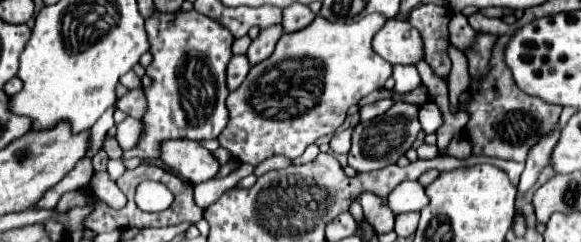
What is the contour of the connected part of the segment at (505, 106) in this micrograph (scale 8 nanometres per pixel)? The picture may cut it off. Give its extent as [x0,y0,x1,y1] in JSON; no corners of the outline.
[458,37,562,161]

